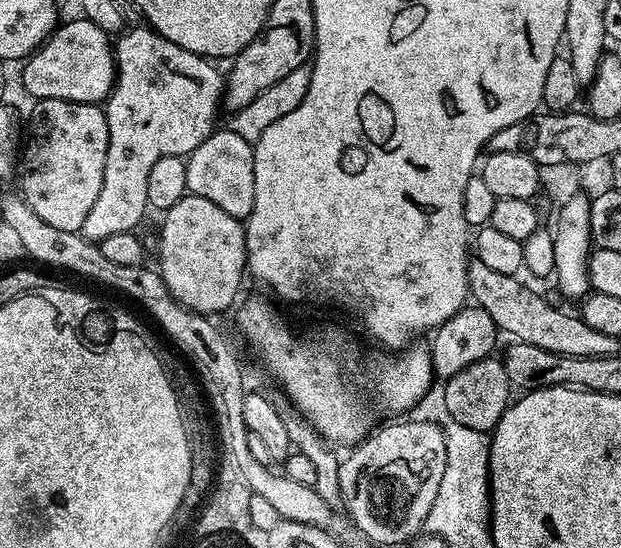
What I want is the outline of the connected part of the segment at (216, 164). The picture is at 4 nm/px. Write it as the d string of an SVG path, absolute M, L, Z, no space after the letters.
M213 130L198 149L186 156L188 194L206 197L230 217L244 221L254 209L254 147L236 131L220 130Z

